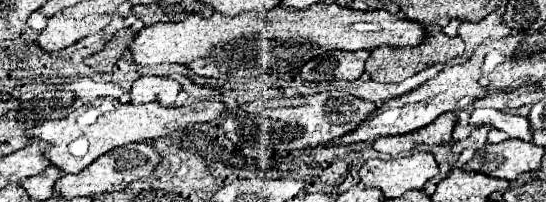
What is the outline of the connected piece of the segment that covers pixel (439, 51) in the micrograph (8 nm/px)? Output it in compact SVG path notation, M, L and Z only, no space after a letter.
M438 30L426 32L428 36L424 36L424 40L418 46L400 46L400 48L392 48L392 46L378 46L376 50L372 50L370 58L366 60L366 72L370 72L370 76L376 82L402 82L418 72L422 72L424 68L438 64L438 62L446 62L450 58L456 58L464 52L464 40L460 36L446 36Z

